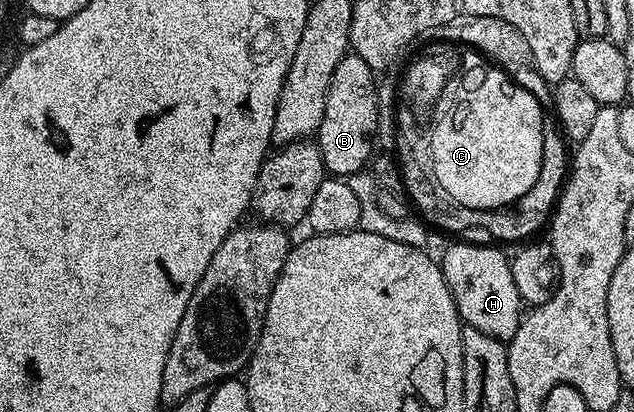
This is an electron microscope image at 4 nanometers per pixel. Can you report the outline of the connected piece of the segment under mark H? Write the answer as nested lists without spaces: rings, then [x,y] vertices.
[[[464,240],[453,241],[456,243],[446,247],[444,258],[439,259],[444,279],[460,313],[460,321],[464,326],[478,328],[478,332],[486,332],[486,336],[494,336],[507,344],[518,332],[522,317],[522,303],[518,288],[514,288],[511,261],[495,245],[471,246],[460,241]]]

